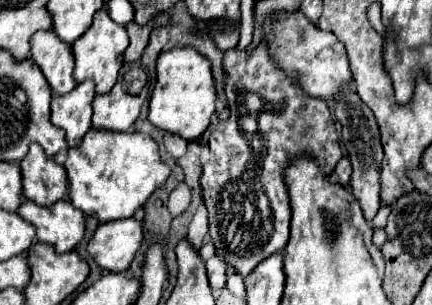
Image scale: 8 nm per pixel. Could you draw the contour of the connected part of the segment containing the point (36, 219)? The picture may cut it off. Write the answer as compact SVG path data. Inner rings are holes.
M24 200L18 214L36 226L36 238L40 242L54 244L56 252L74 250L86 232L86 216L84 212L76 210L70 200L60 200L50 208Z

